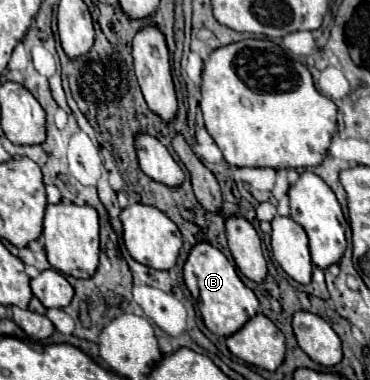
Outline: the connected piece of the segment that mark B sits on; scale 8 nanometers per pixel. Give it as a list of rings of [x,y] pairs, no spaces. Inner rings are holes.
[[[198,242],[190,250],[184,264],[184,282],[200,308],[206,328],[218,336],[234,334],[260,310],[256,294],[240,280],[236,268],[228,262],[228,258],[220,250],[216,250],[216,246],[208,246],[208,242]]]

